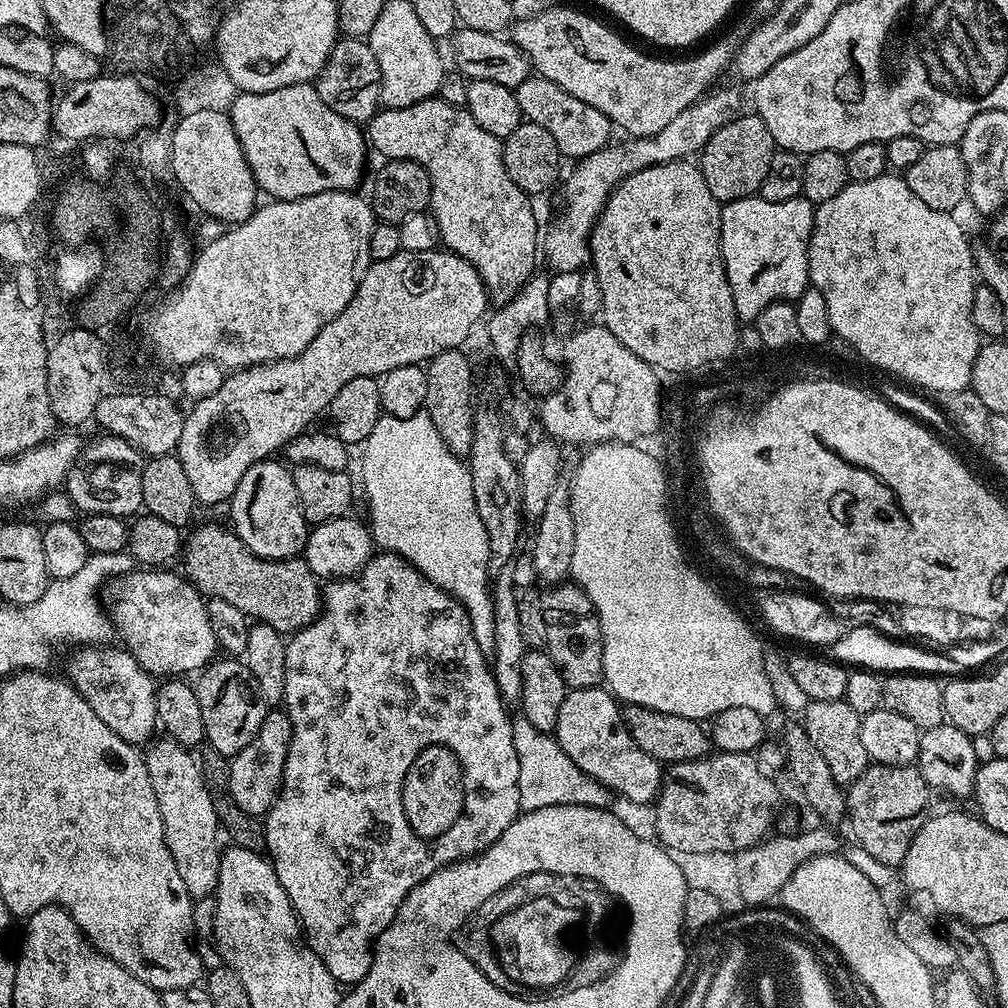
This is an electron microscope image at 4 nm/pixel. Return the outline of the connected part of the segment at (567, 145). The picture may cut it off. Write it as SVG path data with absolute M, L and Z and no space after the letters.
M530 74L514 91L518 98L521 117L529 124L542 126L542 130L546 130L550 138L554 138L561 157L589 156L599 148L607 148L613 139L614 125L606 114L594 110L594 106L586 106L586 102L578 102L574 94L566 94L562 86L546 78Z

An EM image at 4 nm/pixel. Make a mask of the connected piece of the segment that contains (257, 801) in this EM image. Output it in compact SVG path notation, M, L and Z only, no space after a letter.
M268 710L254 738L231 757L226 792L240 810L245 810L251 816L263 817L272 809L284 781L286 754L291 737L292 727L288 713L283 710Z

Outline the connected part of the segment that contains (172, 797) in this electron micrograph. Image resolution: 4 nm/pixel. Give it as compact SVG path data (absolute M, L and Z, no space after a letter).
M153 739L143 753L150 786L154 786L158 798L158 814L162 814L164 841L182 882L186 882L186 890L194 898L208 898L216 891L222 851L222 825L216 813L214 792L204 780L199 759L177 740L164 739Z

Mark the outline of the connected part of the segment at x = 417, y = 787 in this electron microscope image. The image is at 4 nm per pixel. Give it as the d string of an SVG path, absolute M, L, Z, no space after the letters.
M435 744L420 752L403 780L403 812L419 837L440 837L464 811L464 775L460 760L449 748Z

